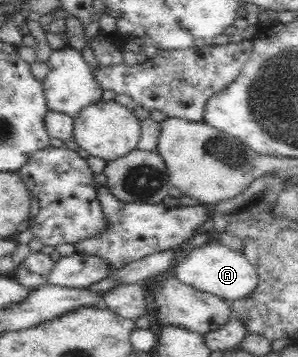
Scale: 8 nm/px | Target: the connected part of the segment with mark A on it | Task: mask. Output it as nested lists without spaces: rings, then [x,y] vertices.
[[[210,240],[192,249],[181,261],[174,264],[175,276],[182,283],[205,293],[212,293],[229,302],[250,297],[258,285],[259,277],[254,264],[250,263],[242,252],[229,249],[218,241]]]

